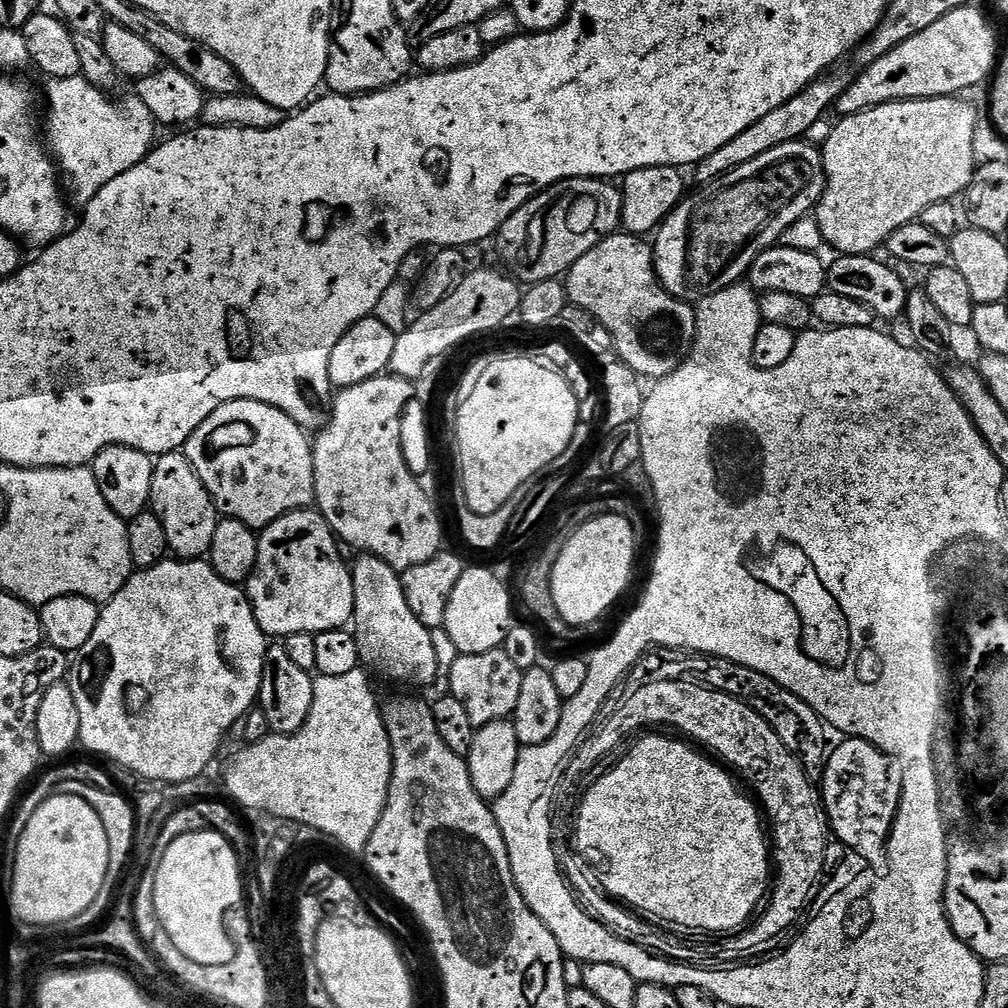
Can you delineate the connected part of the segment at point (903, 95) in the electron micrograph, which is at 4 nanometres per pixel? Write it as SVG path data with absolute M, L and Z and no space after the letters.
M969 4L966 7L951 11L934 26L926 26L914 38L906 38L894 50L882 54L874 63L867 65L860 77L853 79L849 83L848 89L840 95L836 101L835 111L840 111L841 117L853 116L859 112L865 112L867 108L877 108L879 104L893 104L895 100L933 100L939 96L956 96L991 77L998 62L998 44L996 34L990 26L983 12L976 9L975 5Z

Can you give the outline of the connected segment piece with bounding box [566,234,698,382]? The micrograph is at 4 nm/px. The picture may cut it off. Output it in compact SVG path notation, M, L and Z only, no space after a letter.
M631 234L607 236L602 242L598 242L598 246L594 246L594 250L582 254L582 258L578 258L578 262L574 262L574 266L566 273L566 287L568 290L568 303L571 307L581 308L590 314L594 314L594 318L598 318L598 322L602 322L602 326L606 326L606 330L612 335L612 347L616 355L624 361L624 364L630 366L630 370L634 370L637 376L641 378L649 376L652 379L650 381L658 382L662 378L674 374L674 370L678 370L678 366L682 366L684 359L692 353L692 343L695 342L698 333L698 312L689 301L680 300L678 297L670 295L662 287L660 279L656 276L656 261L652 259L652 249L653 245L647 239L639 236Z

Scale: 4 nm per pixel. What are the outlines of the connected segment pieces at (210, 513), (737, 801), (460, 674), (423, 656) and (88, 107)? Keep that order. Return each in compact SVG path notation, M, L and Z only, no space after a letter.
M183 451L167 452L165 456L155 457L152 465L150 510L158 522L162 522L162 530L166 530L168 550L173 557L198 560L211 553L214 530L218 523L216 503Z
M648 736L638 741L596 785L584 792L589 791L580 804L574 848L581 861L598 877L599 887L629 909L688 928L684 930L734 932L747 925L744 923L770 888L770 844L764 841L766 828L760 825L757 805L752 805L736 789L735 782L723 772L725 769L715 759L707 760L705 753L691 743L680 740Z
M503 647L486 650L486 654L457 655L455 659L446 668L447 691L454 698L458 698L458 702L462 702L472 725L481 728L490 722L509 719L518 706L525 669L514 666L514 661L504 653Z
M360 554L351 561L352 581L354 582L354 610L352 620L354 635L358 642L360 651L360 662L365 669L377 672L380 676L385 676L388 680L393 680L396 684L413 684L416 688L424 688L427 684L432 684L436 680L436 675L441 675L440 656L436 653L436 644L432 641L433 629L422 626L418 618L410 611L410 605L406 603L406 594L402 594L402 582L400 573L391 568L382 558Z
M82 75L48 80L48 140L46 148L63 173L67 195L77 206L89 204L118 174L126 174L157 143L158 125L150 109L134 94L115 108L107 91L95 88Z

